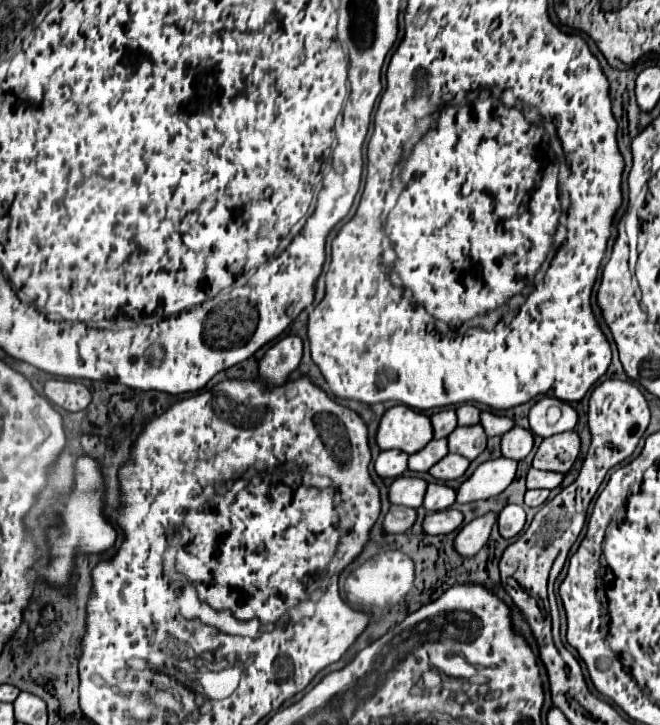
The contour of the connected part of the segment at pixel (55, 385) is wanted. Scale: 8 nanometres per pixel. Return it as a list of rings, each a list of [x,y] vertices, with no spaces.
[[[50,380],[44,386],[44,394],[48,396],[50,402],[70,412],[80,412],[88,408],[88,404],[92,402],[92,392],[82,382]]]

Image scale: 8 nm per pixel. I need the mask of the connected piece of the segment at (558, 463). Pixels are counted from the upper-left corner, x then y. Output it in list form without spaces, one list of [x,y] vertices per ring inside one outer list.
[[[562,432],[544,438],[532,466],[538,470],[568,472],[580,454],[580,438],[576,432]]]

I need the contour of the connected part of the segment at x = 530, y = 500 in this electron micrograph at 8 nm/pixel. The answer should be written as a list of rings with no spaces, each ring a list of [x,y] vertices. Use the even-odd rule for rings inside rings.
[[[528,490],[524,502],[526,502],[526,506],[534,506],[534,508],[536,508],[536,506],[540,506],[542,502],[546,502],[548,494],[550,494],[550,490]]]

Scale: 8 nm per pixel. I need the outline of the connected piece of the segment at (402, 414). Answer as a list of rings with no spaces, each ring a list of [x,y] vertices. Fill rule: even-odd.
[[[396,404],[382,416],[376,442],[382,450],[396,448],[406,454],[414,454],[432,438],[434,430],[426,414],[420,414],[404,404]]]

